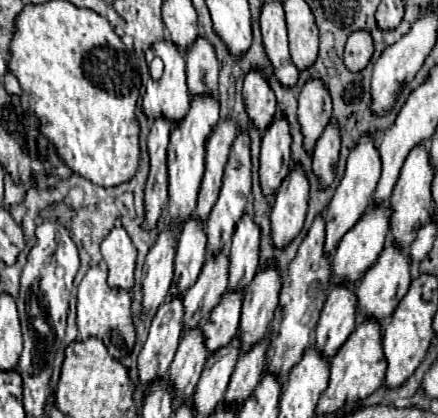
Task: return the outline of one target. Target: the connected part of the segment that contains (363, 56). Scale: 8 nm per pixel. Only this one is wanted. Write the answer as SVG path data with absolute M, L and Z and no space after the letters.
M355 30L349 38L347 38L347 44L345 44L345 56L343 56L343 62L349 70L353 72L359 72L367 66L367 62L371 60L373 56L373 38L371 38L371 32L369 30Z

